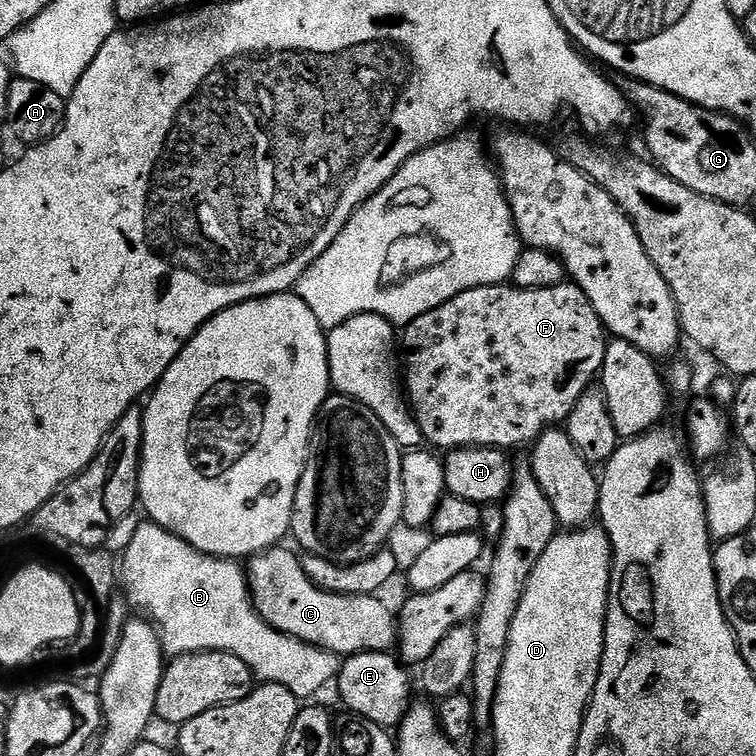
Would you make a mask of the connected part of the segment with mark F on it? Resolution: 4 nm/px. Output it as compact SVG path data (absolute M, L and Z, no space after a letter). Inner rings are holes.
M565 282L549 288L518 288L507 283L478 286L450 298L442 306L414 318L402 332L402 384L406 389L406 399L415 413L418 426L422 430L425 441L433 449L455 450L457 448L498 448L513 450L531 445L544 432L545 428L560 426L567 421L574 406L582 398L582 394L593 387L604 366L609 335L604 324L598 318L594 306L590 306L590 298L571 282Z

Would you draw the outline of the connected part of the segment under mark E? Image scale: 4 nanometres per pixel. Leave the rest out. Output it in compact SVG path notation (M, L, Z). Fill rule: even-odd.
M391 651L355 652L341 663L334 681L340 687L340 700L354 716L361 716L378 726L392 730L400 724L413 703L409 669Z

